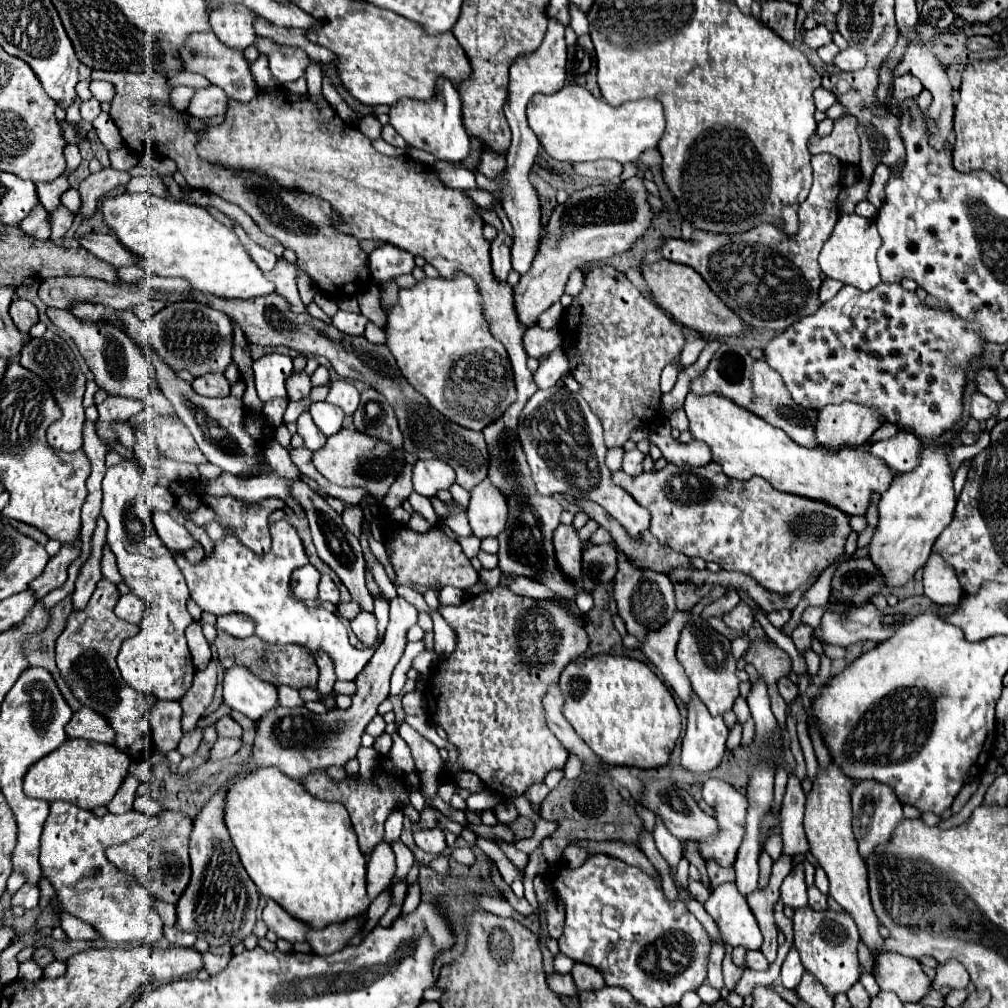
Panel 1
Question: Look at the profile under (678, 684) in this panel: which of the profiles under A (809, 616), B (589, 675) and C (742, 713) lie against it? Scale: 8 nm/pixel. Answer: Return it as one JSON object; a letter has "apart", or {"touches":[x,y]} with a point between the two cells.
{"A":"apart","B":{"touches":[667,685]},"C":"apart"}

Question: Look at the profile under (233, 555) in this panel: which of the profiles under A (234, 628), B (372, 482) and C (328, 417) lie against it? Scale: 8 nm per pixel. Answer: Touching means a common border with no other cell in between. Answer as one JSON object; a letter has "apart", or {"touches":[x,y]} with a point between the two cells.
{"A":{"touches":[241,613]},"B":"apart","C":"apart"}

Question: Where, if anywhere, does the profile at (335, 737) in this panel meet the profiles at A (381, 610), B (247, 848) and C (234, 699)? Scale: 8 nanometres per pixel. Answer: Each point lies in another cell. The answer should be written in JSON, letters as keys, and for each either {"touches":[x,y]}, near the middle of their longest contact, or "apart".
{"A":{"touches":[388,620]},"B":{"touches":[276,768]},"C":{"touches":[265,712]}}

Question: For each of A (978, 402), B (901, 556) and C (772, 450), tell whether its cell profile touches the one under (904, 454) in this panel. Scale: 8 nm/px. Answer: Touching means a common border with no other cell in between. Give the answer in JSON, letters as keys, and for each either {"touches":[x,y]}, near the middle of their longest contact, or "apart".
{"A":"apart","B":{"touches":[917,464]},"C":{"touches":[883,462]}}

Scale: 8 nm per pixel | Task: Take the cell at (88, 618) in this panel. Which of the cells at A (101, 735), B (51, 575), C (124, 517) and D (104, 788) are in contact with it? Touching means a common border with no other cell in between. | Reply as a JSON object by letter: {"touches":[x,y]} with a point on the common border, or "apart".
{"A":{"touches":[104,718]},"B":"apart","C":{"touches":[122,677]},"D":{"touches":[121,752]}}

